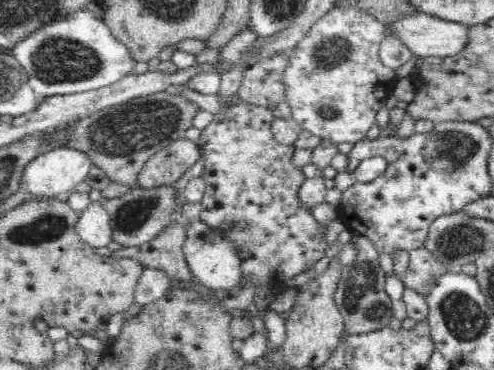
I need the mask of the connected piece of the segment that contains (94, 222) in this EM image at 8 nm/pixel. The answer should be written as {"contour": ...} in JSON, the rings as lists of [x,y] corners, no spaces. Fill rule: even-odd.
{"contour":[[[94,202],[80,213],[75,229],[78,236],[94,249],[108,247],[113,241],[110,215],[99,202]]]}

